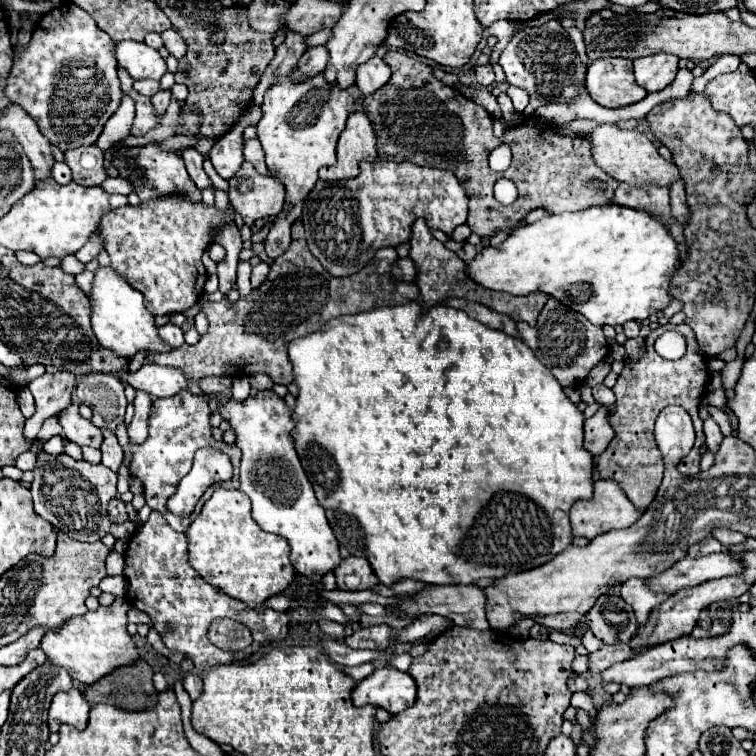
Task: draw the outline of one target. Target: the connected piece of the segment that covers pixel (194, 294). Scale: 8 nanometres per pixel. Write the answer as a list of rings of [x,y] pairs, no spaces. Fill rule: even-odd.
[[[166,196],[162,200],[142,202],[142,206],[128,204],[106,212],[98,232],[104,238],[112,268],[132,288],[142,292],[146,308],[154,316],[160,316],[184,312],[204,294],[208,276],[200,258],[220,226],[222,212],[216,206],[206,206],[204,202],[192,204],[184,196]]]

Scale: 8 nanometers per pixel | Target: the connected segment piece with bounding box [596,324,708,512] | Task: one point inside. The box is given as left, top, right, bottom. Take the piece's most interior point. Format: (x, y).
(646, 386)

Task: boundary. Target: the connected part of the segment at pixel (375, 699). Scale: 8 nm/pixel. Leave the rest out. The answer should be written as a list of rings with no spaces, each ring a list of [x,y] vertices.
[[[376,668],[370,676],[360,680],[352,690],[352,702],[356,706],[378,706],[388,710],[390,714],[400,714],[414,704],[416,696],[414,678],[406,676],[406,672],[398,672],[392,668]]]

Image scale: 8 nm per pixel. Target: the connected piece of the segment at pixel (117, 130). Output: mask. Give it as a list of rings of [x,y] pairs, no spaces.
[[[124,96],[120,108],[114,112],[114,116],[106,122],[104,132],[100,134],[96,146],[100,150],[108,150],[112,144],[118,144],[120,140],[124,140],[126,136],[130,136],[130,128],[134,122],[134,102]]]

